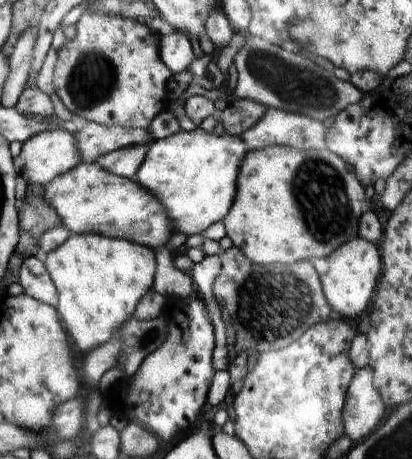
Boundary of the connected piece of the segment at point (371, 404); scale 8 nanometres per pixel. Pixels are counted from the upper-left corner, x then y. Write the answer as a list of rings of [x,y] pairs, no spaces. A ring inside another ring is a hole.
[[[366,365],[352,379],[352,387],[348,387],[348,407],[342,409],[342,421],[348,427],[344,435],[352,443],[366,437],[382,419],[384,401],[374,383],[374,375]]]

